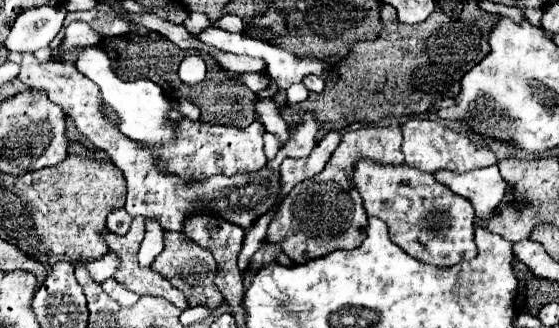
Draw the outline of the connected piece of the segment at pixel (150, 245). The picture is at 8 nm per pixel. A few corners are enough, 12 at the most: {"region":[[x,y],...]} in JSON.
{"region":[[147,220],[139,254],[139,266],[163,252],[163,230],[155,220]]}

